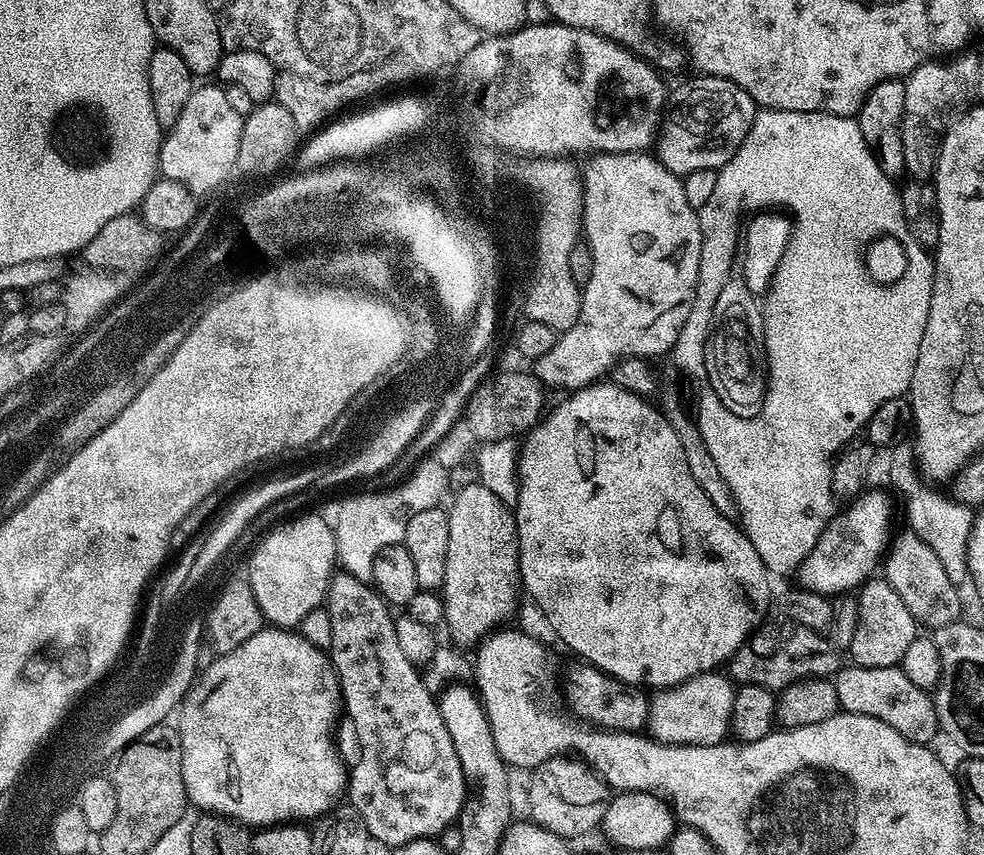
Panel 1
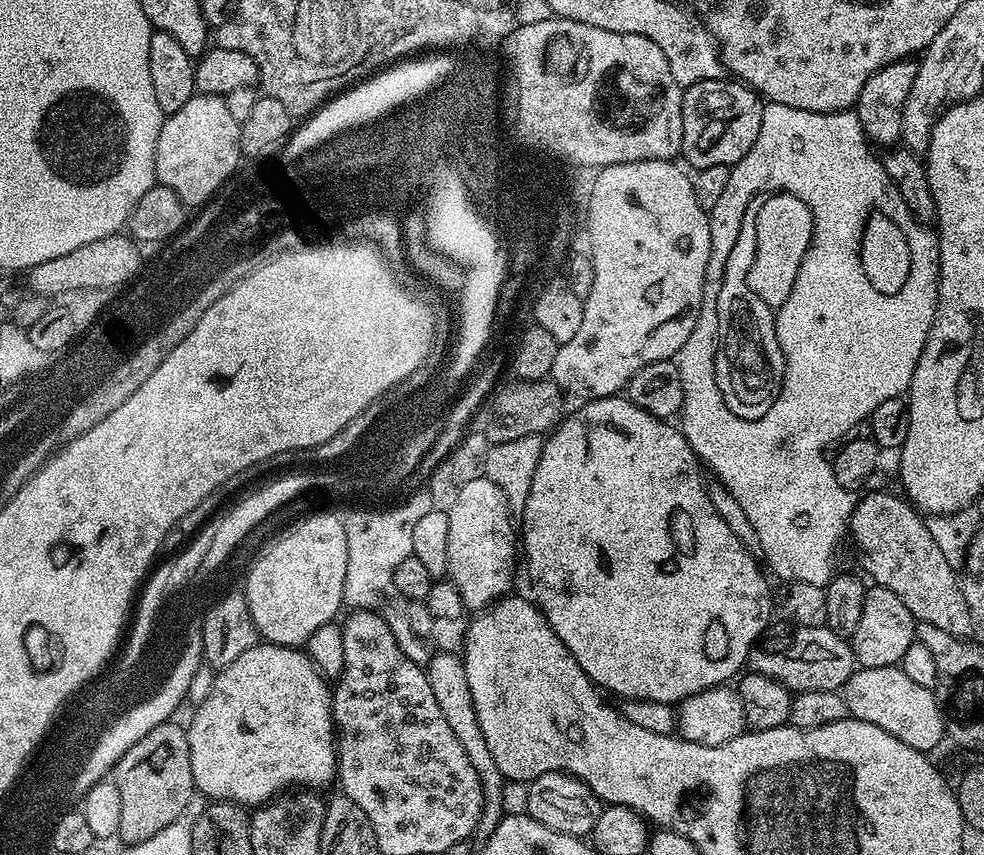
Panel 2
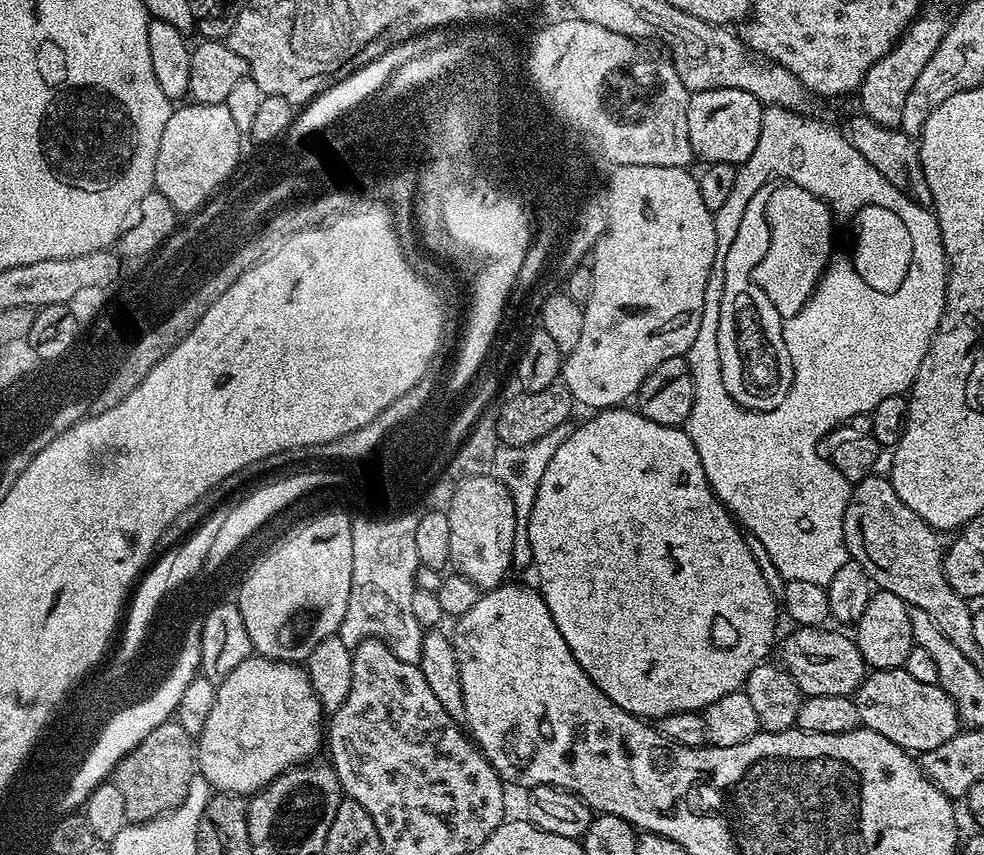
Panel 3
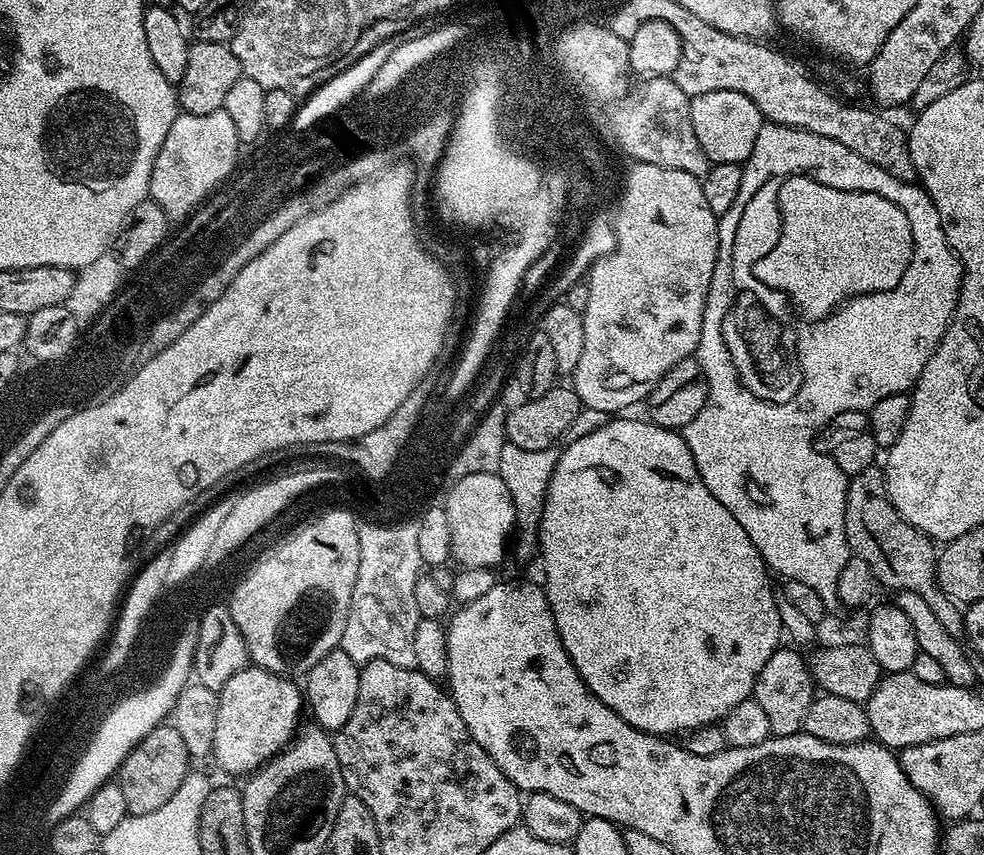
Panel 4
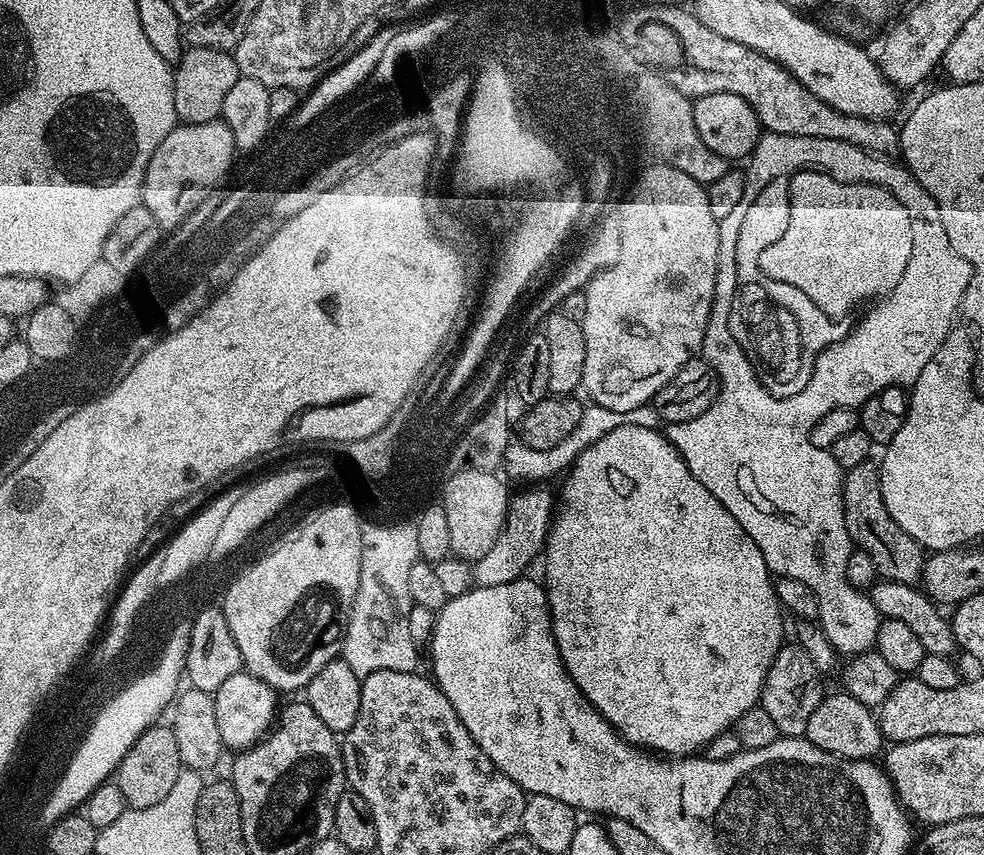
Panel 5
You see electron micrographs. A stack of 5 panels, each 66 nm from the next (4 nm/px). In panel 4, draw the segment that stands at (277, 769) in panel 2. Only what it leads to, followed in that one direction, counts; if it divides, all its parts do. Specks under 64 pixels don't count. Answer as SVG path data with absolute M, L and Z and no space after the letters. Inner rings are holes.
M255 666L246 667L238 674L234 674L234 678L230 678L230 682L226 682L226 686L218 693L217 724L214 726L211 759L216 759L226 771L243 777L255 772L265 762L277 756L283 748L288 747L302 724L302 692L297 685L295 688L292 684L295 683L287 676L279 676L270 670Z

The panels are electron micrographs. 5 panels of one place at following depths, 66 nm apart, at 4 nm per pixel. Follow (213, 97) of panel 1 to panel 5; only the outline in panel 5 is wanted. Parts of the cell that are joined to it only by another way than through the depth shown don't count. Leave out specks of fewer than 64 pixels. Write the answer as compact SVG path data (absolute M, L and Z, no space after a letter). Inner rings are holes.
M223 119L201 124L180 124L173 128L170 134L166 134L166 138L162 138L158 150L154 150L146 166L144 185L140 191L144 208L150 210L154 222L161 230L175 230L188 213L195 211L203 203L208 193L223 181L226 168L230 166L230 160L237 155L237 152L236 143L230 134L230 126L226 126Z

